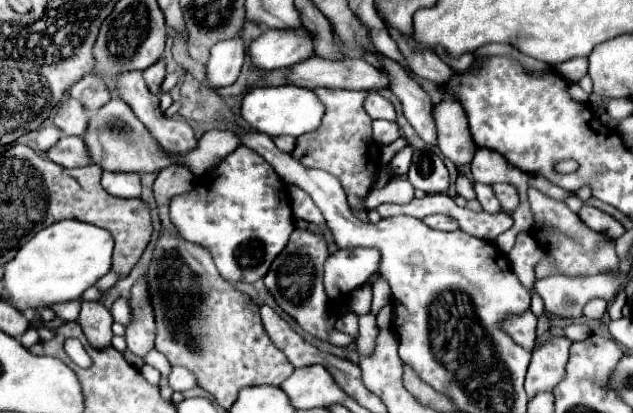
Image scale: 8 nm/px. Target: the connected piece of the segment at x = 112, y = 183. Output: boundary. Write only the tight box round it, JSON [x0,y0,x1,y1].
[102,172,140,198]

